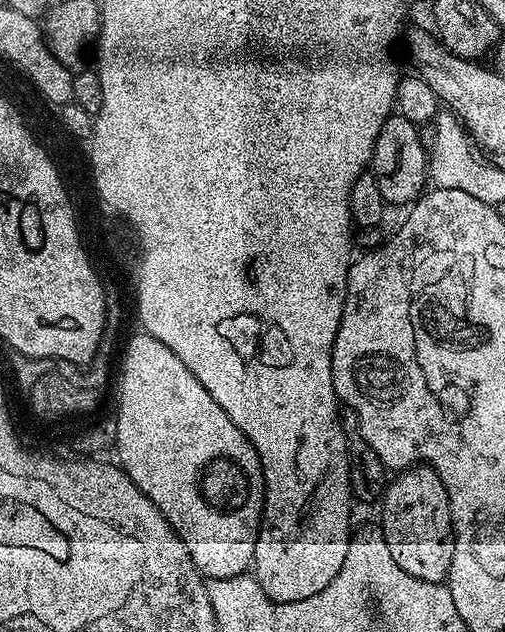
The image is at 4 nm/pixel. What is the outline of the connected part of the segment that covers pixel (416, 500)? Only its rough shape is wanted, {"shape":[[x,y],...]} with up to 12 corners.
{"shape":[[429,465],[387,482],[380,513],[394,563],[447,582],[450,499]]}

